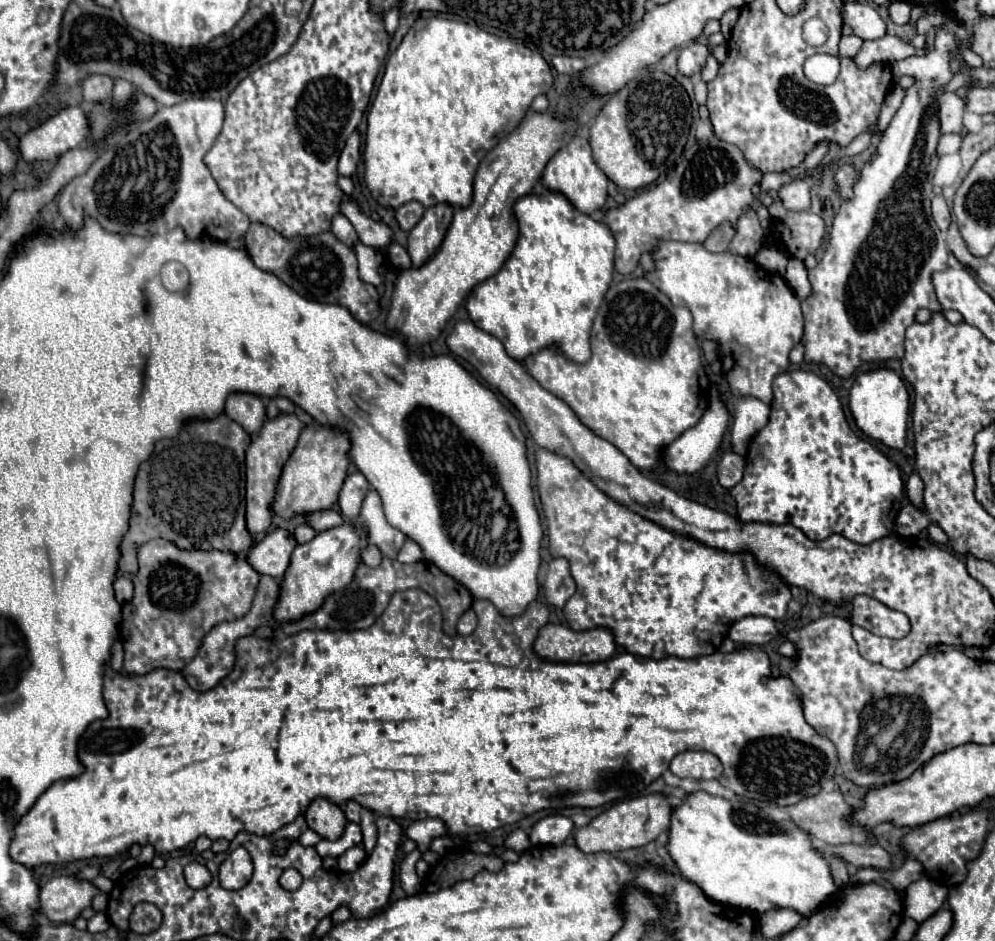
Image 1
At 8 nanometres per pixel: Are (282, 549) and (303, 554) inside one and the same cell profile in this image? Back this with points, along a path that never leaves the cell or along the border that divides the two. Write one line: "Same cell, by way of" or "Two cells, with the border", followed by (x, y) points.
Two cells, with the border (280, 581), (284, 578), (284, 575), (286, 574), (288, 567), (290, 566), (290, 559), (292, 553), (294, 552), (294, 549), (297, 547), (297, 544)

